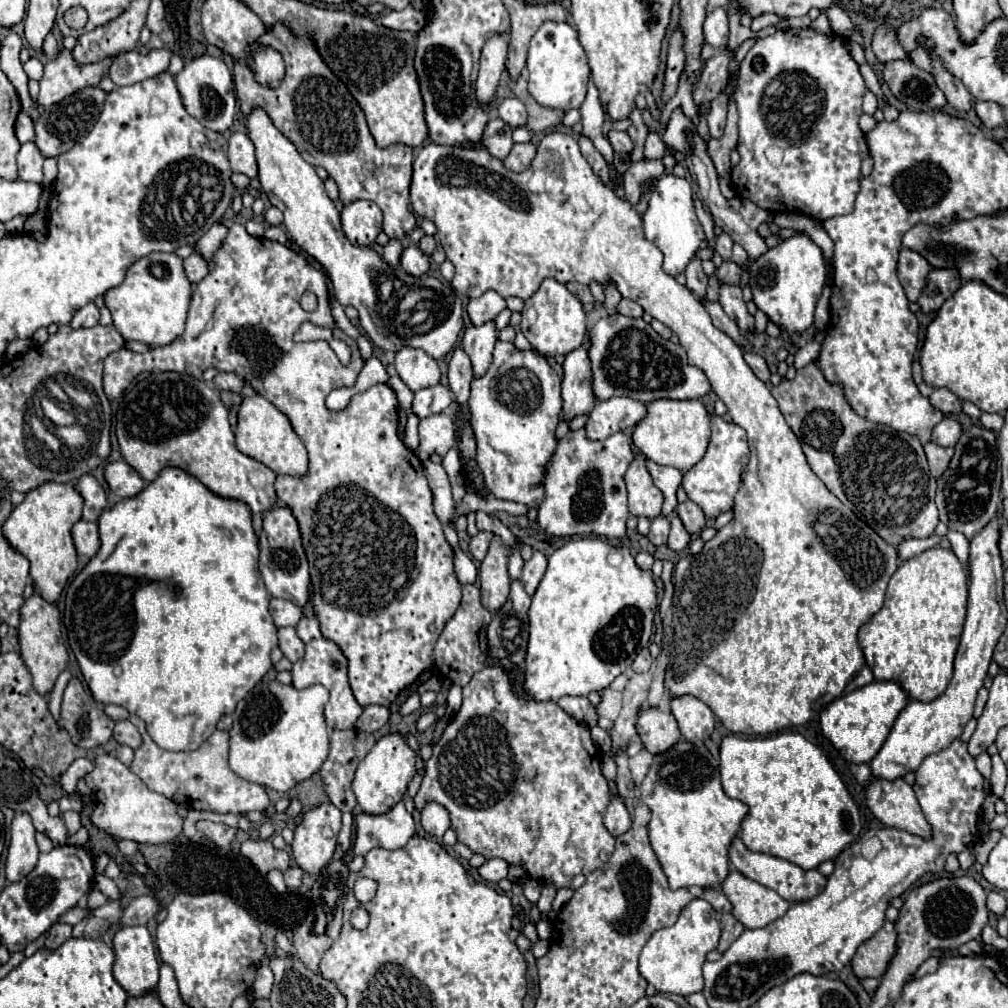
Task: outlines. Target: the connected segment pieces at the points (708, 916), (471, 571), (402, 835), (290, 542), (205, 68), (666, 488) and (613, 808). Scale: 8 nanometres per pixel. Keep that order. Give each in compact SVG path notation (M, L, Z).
M693 899L681 911L675 925L659 929L651 935L639 957L639 973L659 993L677 993L683 997L697 993L703 989L701 967L705 963L705 955L717 947L719 935L721 929L713 907L705 899Z
M455 549L455 575L461 583L475 583L477 581L477 567L473 559L461 549Z
M397 803L391 811L387 811L385 815L365 815L359 813L355 815L355 843L351 847L353 855L365 855L367 851L381 847L381 849L401 849L413 835L415 835L415 821L411 817L411 813L405 809L403 803Z
M283 503L263 515L263 533L259 537L259 547L259 573L267 585L267 591L277 599L289 599L297 607L303 607L309 599L309 565L301 547L297 521L293 519L289 507L285 507Z
M201 55L193 61L189 61L181 73L175 75L177 89L183 97L183 105L201 125L205 125L211 131L223 133L233 125L235 119L235 91L233 91L233 77L227 69L227 65L211 55Z
M647 461L647 467L651 471L651 477L653 477L653 483L661 489L663 497L665 497L665 503L663 503L663 515L671 515L677 507L677 497L675 497L675 491L677 487L681 485L683 481L683 473L675 467L665 467L665 465L657 465L653 461Z
M615 795L615 797L609 801L603 821L605 821L605 827L609 829L609 833L611 833L613 837L623 835L623 833L631 827L631 817L629 817L629 811L627 811L627 807L625 807L623 797Z

